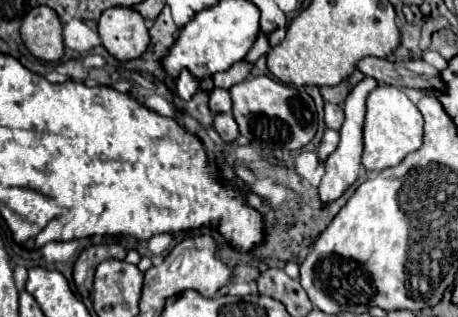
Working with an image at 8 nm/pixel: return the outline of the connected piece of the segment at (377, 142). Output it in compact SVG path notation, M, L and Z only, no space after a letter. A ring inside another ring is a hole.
M378 86L368 94L366 100L366 122L364 122L364 152L362 164L370 172L398 166L406 154L422 146L422 114L410 102L406 94L396 88Z

